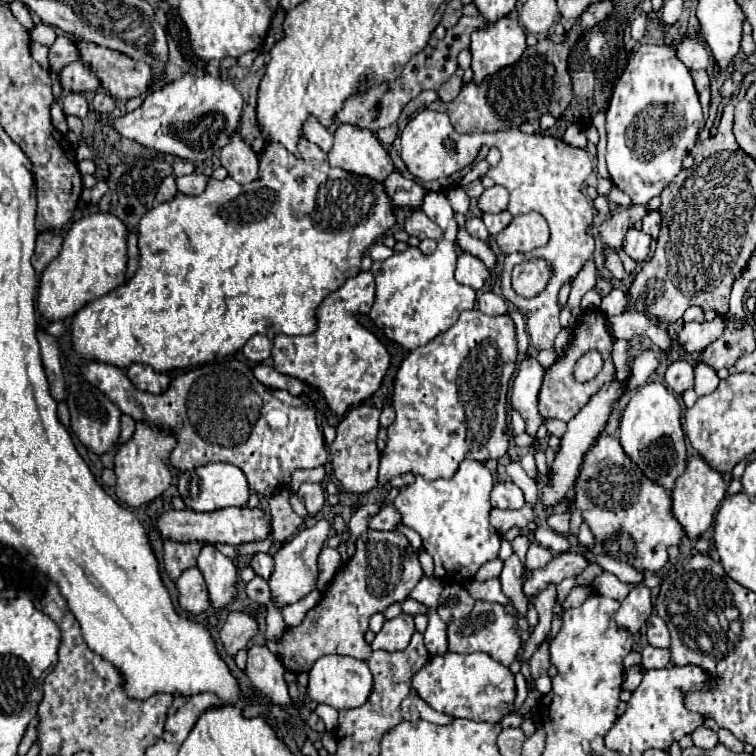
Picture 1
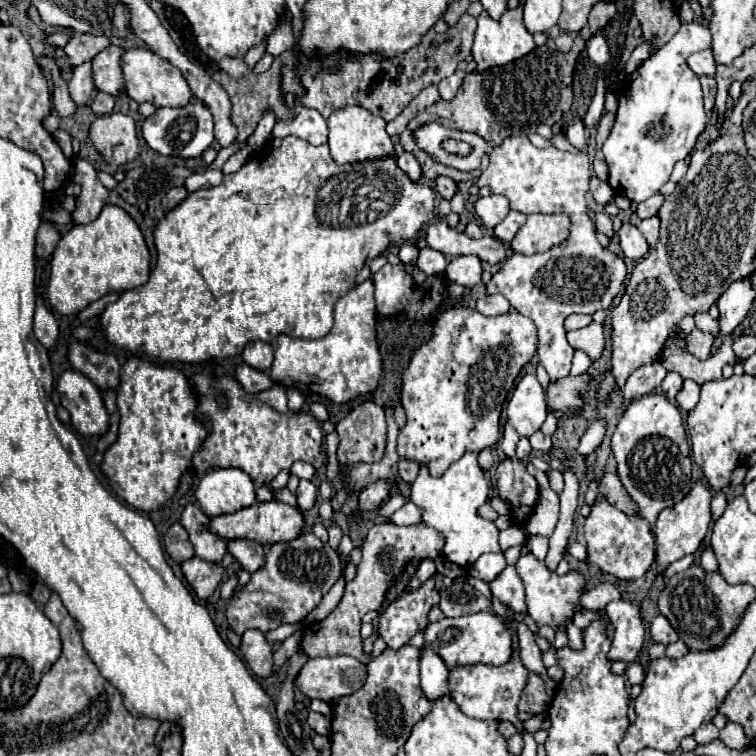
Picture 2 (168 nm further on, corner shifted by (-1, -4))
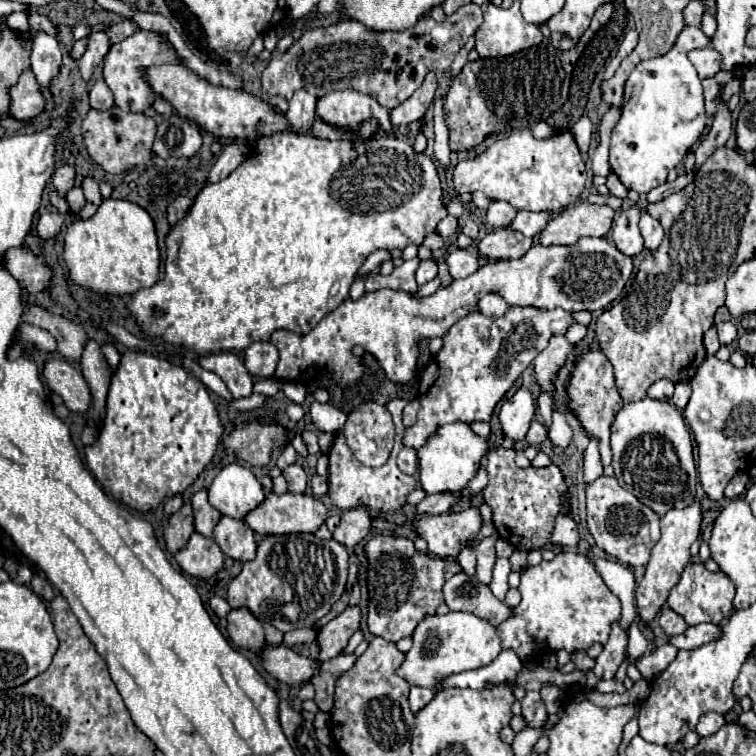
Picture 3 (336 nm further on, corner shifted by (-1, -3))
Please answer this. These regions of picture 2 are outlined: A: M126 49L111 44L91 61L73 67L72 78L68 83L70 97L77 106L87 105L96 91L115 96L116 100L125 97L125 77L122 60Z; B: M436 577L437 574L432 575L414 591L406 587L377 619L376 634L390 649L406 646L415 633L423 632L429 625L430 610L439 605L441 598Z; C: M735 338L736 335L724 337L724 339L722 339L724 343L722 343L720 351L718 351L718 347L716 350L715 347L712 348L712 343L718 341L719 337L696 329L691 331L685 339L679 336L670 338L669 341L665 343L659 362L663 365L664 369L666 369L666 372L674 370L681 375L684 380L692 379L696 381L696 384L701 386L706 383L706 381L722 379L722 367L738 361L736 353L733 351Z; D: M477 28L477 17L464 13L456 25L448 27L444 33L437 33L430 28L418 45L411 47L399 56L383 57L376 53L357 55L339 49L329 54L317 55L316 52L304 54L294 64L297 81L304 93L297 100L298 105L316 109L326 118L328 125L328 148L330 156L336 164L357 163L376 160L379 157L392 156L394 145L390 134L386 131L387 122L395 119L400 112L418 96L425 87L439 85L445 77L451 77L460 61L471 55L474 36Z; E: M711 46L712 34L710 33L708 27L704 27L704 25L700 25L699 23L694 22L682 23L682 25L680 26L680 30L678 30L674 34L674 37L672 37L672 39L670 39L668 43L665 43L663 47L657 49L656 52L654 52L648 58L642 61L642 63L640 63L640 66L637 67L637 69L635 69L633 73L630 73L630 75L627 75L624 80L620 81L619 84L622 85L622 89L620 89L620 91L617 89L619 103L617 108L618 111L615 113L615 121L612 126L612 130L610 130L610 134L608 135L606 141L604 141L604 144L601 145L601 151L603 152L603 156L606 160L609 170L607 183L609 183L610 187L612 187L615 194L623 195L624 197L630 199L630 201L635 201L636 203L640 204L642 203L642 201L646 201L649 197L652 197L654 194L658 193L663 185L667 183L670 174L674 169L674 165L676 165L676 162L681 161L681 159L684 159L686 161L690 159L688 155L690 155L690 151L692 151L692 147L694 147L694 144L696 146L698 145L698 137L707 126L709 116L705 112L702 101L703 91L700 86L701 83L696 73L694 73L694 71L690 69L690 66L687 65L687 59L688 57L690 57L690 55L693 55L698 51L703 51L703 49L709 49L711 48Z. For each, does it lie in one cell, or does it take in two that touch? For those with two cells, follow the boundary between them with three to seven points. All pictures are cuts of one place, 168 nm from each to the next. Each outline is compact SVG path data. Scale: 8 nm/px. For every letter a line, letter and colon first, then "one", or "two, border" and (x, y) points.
A: two, border (91, 62), (92, 79), (96, 90)
B: one
C: two, border (685, 339), (686, 348), (702, 360), (707, 358), (714, 349)
D: two, border (327, 118), (336, 108), (345, 104), (360, 104), (386, 122)
E: one

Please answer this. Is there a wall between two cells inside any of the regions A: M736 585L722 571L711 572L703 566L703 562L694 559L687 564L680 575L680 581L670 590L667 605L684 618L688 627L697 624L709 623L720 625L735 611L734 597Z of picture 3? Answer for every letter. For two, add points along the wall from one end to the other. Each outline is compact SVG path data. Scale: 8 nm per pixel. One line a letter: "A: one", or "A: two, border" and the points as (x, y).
A: one

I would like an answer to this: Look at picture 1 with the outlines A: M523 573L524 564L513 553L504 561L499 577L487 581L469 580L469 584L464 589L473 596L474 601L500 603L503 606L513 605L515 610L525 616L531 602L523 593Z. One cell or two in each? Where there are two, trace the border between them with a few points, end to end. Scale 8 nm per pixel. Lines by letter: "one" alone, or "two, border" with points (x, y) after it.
A: two, border (499, 577), (500, 588), (512, 604)

